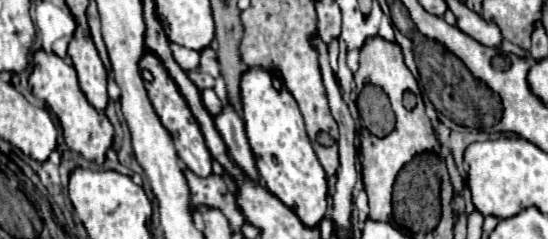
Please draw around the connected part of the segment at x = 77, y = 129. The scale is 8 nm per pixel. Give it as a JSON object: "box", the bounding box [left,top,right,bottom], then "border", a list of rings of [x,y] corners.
{"box":[28,50,114,164],"border":[[[36,50],[34,52],[34,66],[32,66],[32,74],[30,74],[28,82],[30,82],[32,94],[38,96],[40,100],[44,100],[46,106],[58,116],[68,148],[78,152],[80,156],[84,156],[86,160],[90,160],[94,164],[102,164],[104,158],[106,158],[106,150],[112,146],[114,128],[104,114],[98,114],[88,104],[84,92],[78,86],[74,66],[70,62],[58,58],[52,52]]]}

